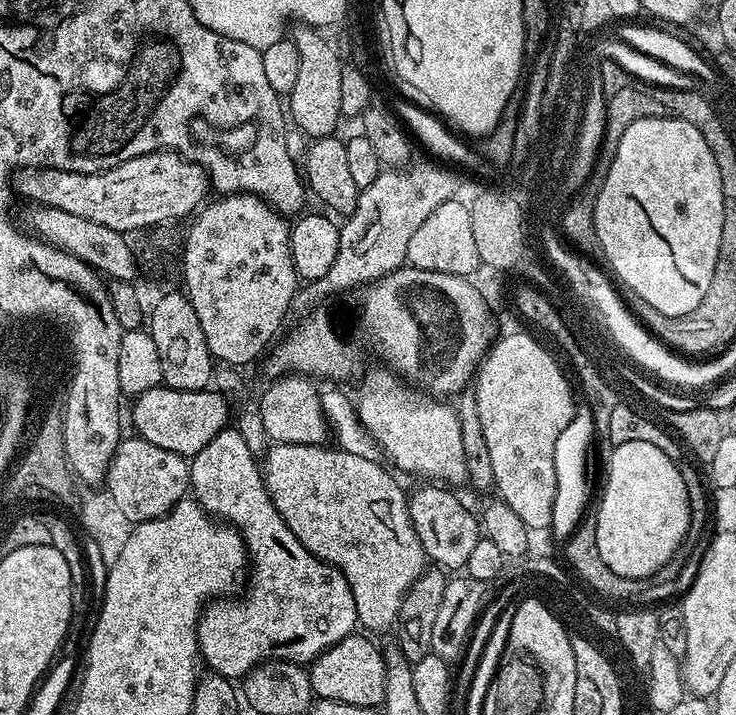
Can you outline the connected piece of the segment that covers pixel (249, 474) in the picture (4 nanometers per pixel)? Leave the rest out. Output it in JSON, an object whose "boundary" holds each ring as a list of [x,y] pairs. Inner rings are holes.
{"boundary":[[[225,426],[198,454],[190,460],[190,492],[208,515],[217,521],[232,525],[248,546],[250,557],[250,584],[252,589],[245,600],[217,598],[205,607],[196,621],[196,641],[203,663],[211,671],[233,682],[243,681],[248,673],[267,660],[288,660],[291,664],[307,665],[317,660],[326,649],[342,642],[342,638],[357,631],[356,603],[350,594],[350,582],[332,564],[319,560],[286,526],[282,514],[274,506],[264,485],[258,458],[246,446],[237,428]]]}

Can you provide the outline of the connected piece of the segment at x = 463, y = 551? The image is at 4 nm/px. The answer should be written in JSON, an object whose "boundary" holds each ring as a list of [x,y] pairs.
{"boundary":[[[428,486],[432,488],[420,488],[416,493],[408,496],[408,513],[410,514],[410,522],[414,526],[414,530],[418,534],[418,538],[424,547],[425,557],[433,565],[439,566],[441,569],[456,568],[452,570],[460,570],[465,567],[470,558],[470,553],[474,551],[474,545],[482,538],[482,524],[479,519],[472,517],[472,512],[455,496],[455,491],[449,490],[444,486]]]}

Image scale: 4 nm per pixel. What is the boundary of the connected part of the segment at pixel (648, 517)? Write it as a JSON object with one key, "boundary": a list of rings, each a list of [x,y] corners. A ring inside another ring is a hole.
{"boundary":[[[625,442],[614,448],[611,456],[606,460],[608,465],[608,477],[604,480],[604,493],[600,496],[600,509],[594,513],[596,521],[596,533],[598,534],[598,554],[602,554],[602,562],[606,562],[606,566],[610,566],[610,570],[614,570],[614,574],[618,574],[622,578],[630,579],[646,579],[655,575],[659,568],[667,562],[674,554],[684,536],[684,520],[690,521],[692,505],[689,504],[687,498],[687,486],[683,482],[683,476],[680,473],[681,465],[675,464],[671,460],[672,456],[667,452],[663,452],[656,446],[652,446],[648,442]]]}

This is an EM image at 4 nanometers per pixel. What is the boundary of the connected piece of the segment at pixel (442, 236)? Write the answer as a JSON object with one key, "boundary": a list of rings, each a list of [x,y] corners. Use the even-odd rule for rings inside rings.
{"boundary":[[[453,198],[442,202],[434,214],[430,214],[418,230],[414,230],[414,235],[410,237],[410,246],[406,246],[408,255],[407,263],[418,270],[434,270],[438,274],[454,274],[455,276],[475,277],[475,272],[482,268],[478,245],[474,242],[474,230],[470,227],[469,205],[460,201],[460,198]]]}

